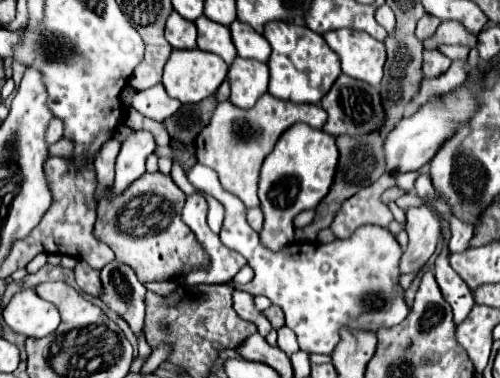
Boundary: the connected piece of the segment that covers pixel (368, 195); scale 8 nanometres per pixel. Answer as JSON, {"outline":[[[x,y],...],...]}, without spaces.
{"outline":[[[384,173],[376,183],[372,183],[372,185],[368,185],[368,187],[360,189],[354,197],[350,197],[348,201],[344,201],[344,205],[340,207],[340,211],[336,213],[336,217],[334,217],[332,225],[330,225],[330,231],[334,233],[334,237],[336,237],[336,239],[348,239],[348,237],[350,237],[358,227],[362,227],[362,225],[388,227],[388,223],[390,223],[394,217],[392,217],[390,209],[380,201],[380,195],[382,195],[388,187],[394,187],[394,183],[396,183],[394,179],[396,179],[394,175]]]}

